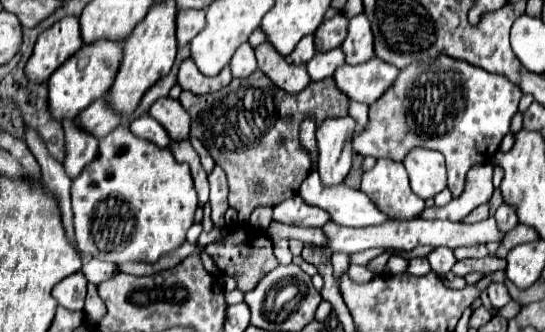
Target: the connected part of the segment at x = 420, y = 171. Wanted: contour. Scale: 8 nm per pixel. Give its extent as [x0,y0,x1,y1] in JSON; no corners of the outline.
[403,147,447,199]

